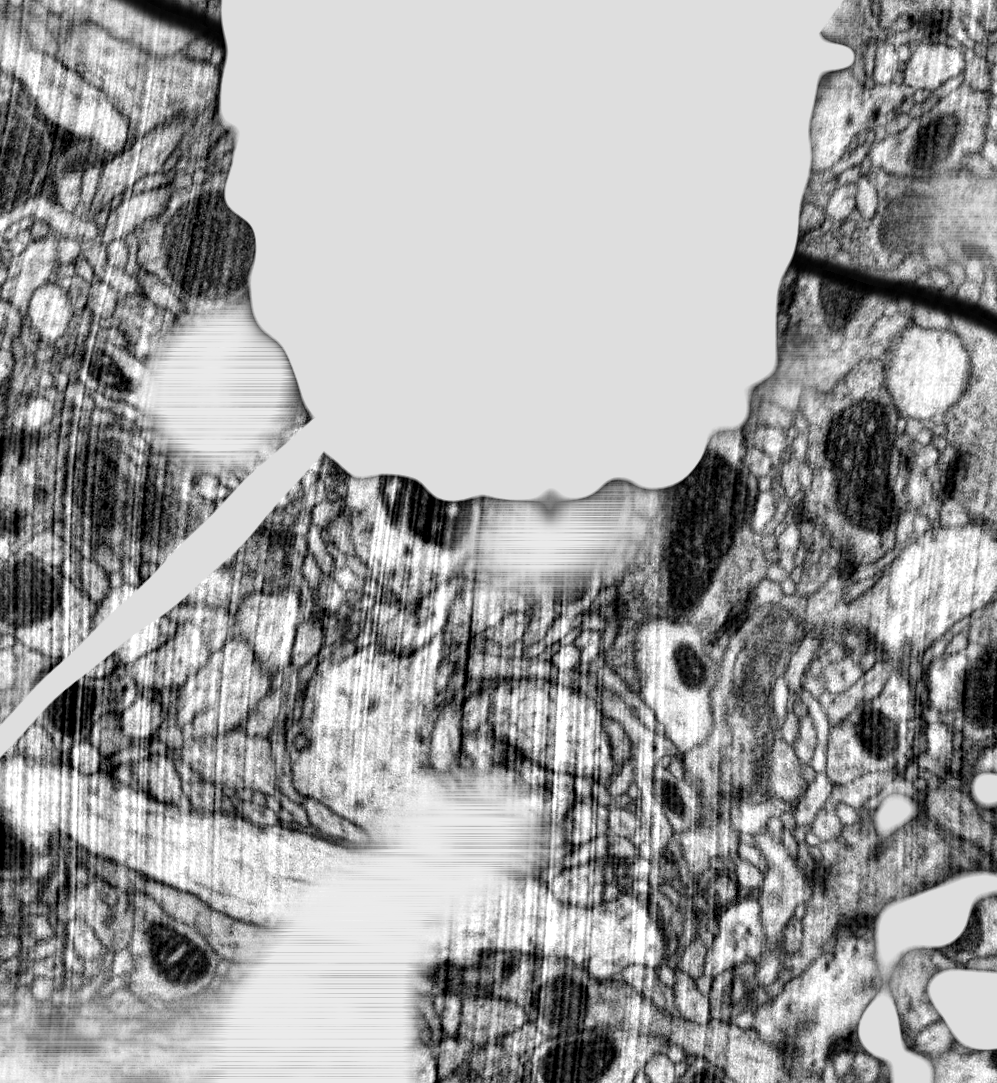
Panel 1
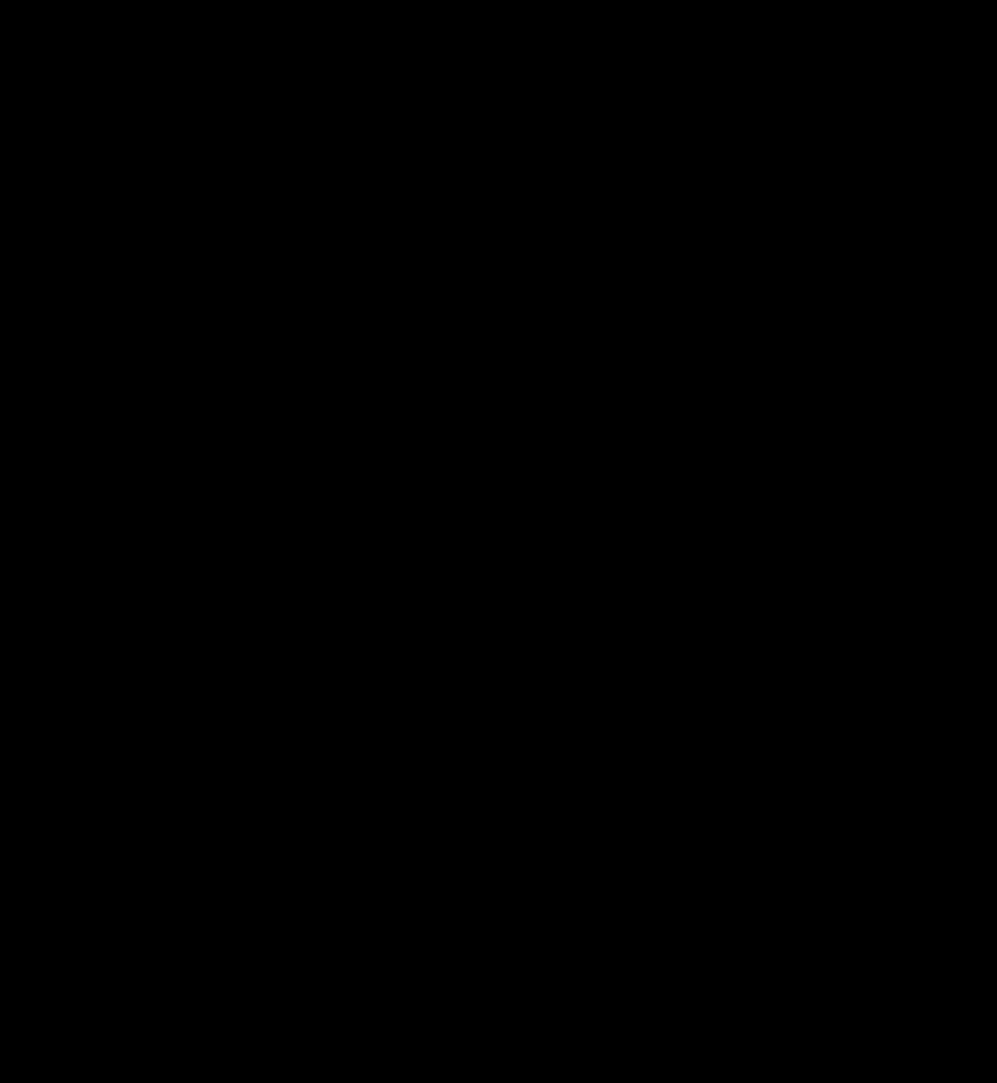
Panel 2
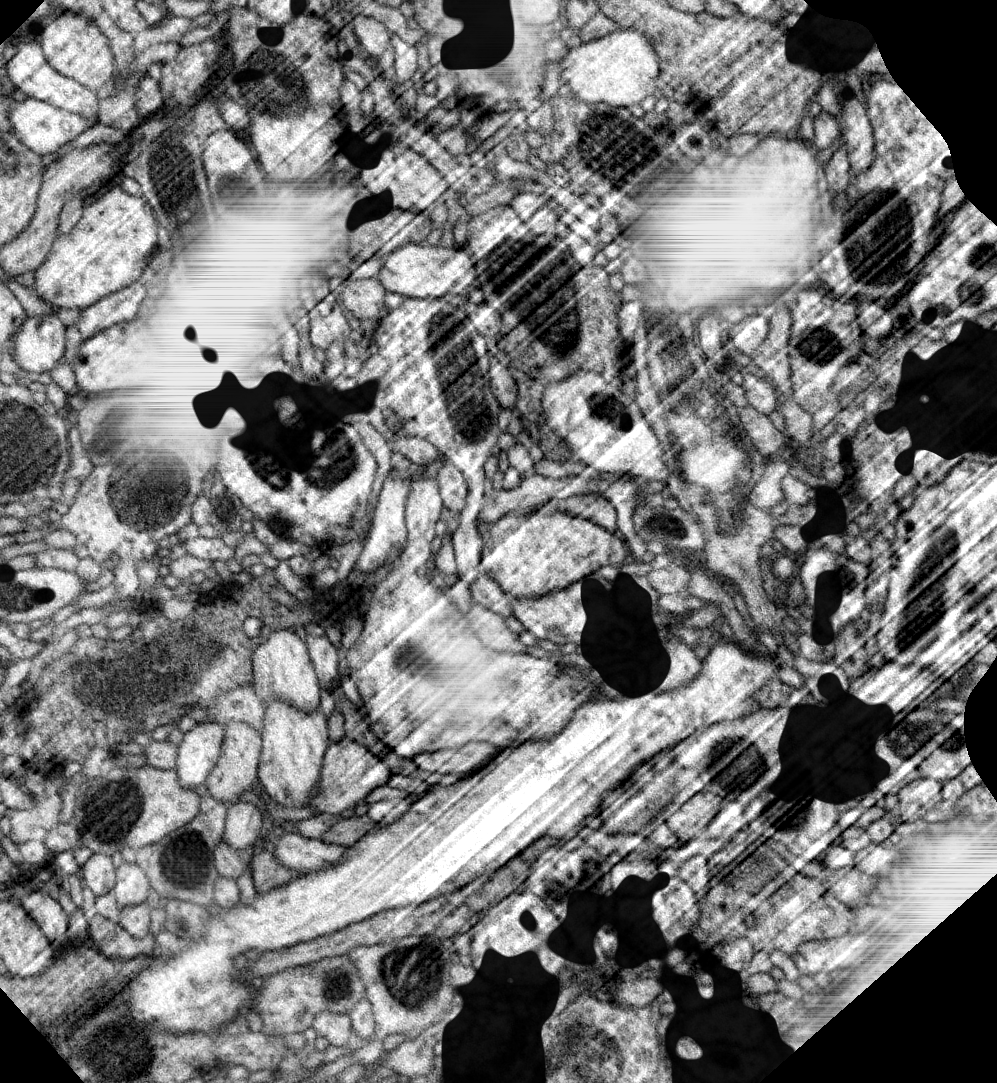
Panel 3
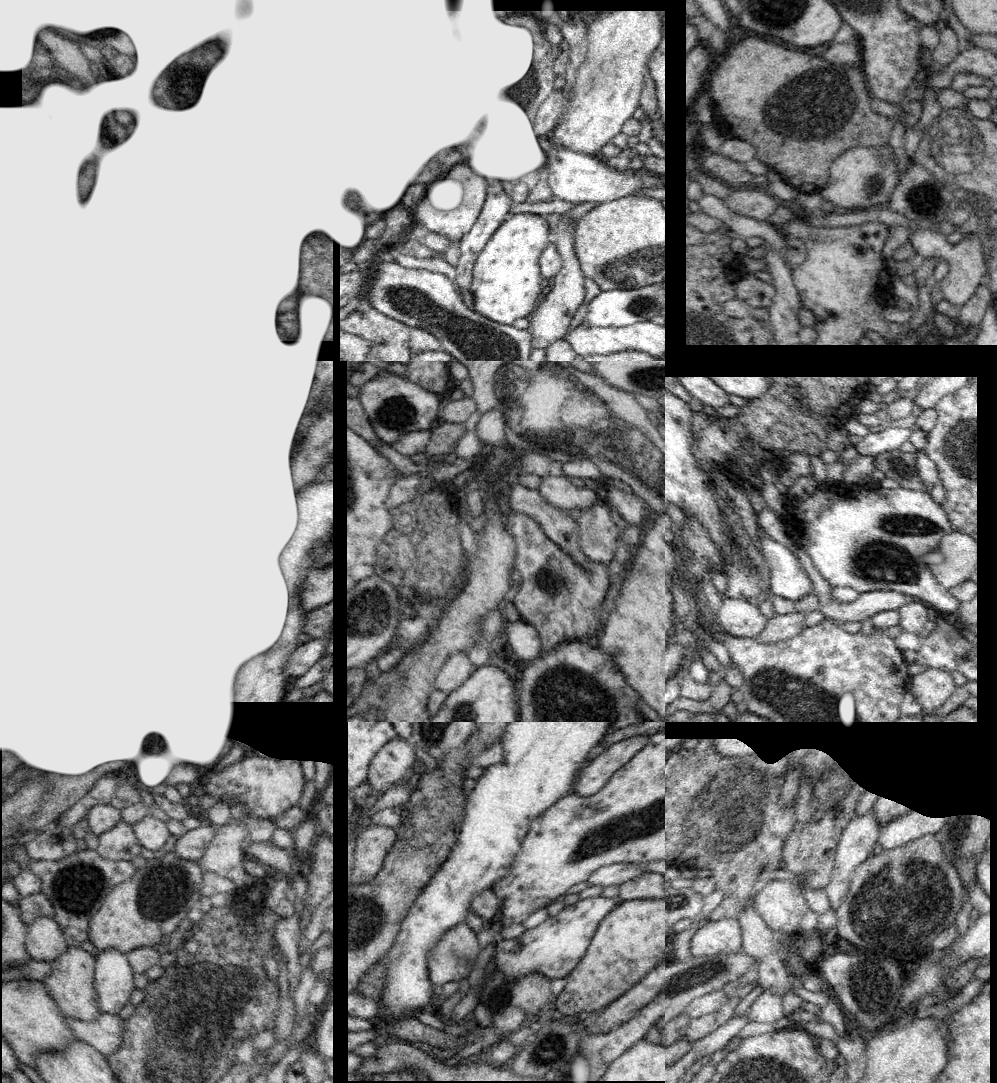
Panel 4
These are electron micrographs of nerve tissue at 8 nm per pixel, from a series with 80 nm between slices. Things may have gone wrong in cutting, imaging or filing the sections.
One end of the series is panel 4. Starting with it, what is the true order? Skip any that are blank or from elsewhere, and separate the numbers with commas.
4, 3, 1

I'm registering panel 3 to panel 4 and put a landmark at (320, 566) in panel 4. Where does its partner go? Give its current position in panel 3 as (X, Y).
(320, 876)

